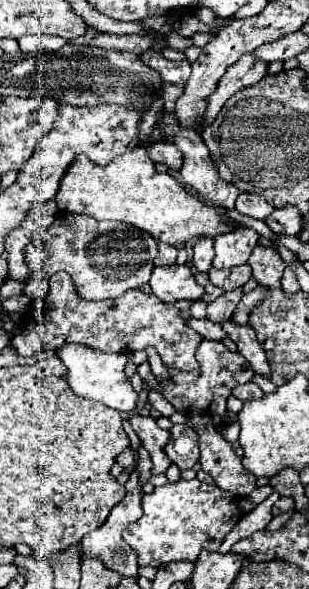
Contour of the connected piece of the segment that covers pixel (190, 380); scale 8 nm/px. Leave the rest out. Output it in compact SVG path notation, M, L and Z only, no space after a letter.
M203 340L199 344L197 362L199 362L199 368L195 368L193 372L181 372L181 370L177 372L173 368L167 368L171 386L167 386L167 382L157 378L161 382L161 394L169 404L173 404L177 412L183 412L187 416L187 426L191 426L199 434L201 468L215 480L219 488L235 496L249 496L255 490L257 478L243 468L241 458L235 454L231 442L223 438L225 424L219 422L219 416L227 412L227 398L231 396L231 390L239 384L251 382L255 376L255 370L239 352L231 352L223 342L217 342L217 340Z

